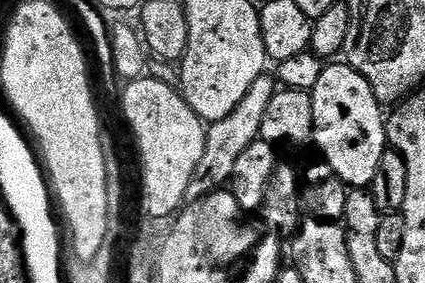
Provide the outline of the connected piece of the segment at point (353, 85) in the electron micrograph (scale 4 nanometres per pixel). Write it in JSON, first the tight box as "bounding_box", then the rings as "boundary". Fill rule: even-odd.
{"bounding_box":[312,64,388,187],"boundary":[[[349,64],[323,65],[320,81],[312,91],[312,112],[313,145],[318,146],[317,153],[332,164],[336,176],[340,176],[347,187],[369,187],[372,176],[376,176],[380,156],[384,156],[388,148],[388,122],[384,117],[383,103],[372,92],[368,80],[364,80],[364,76],[360,76],[360,72],[353,70]]]}

